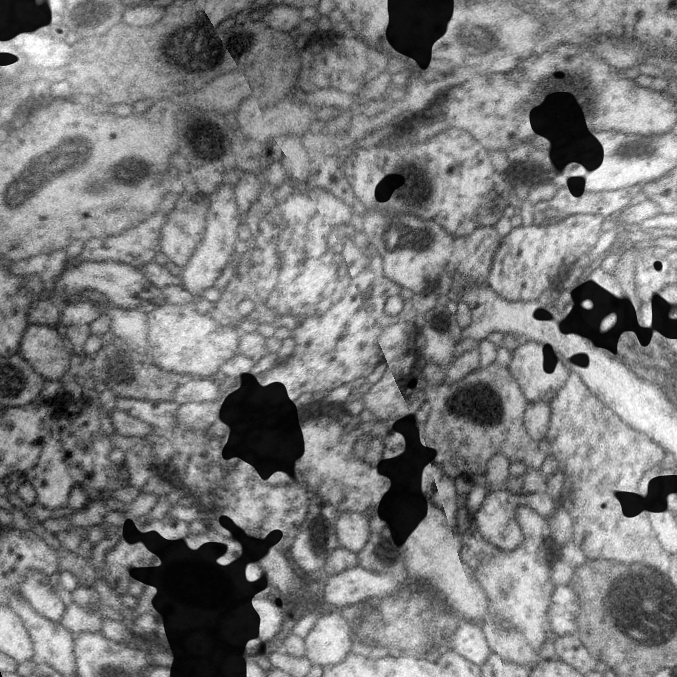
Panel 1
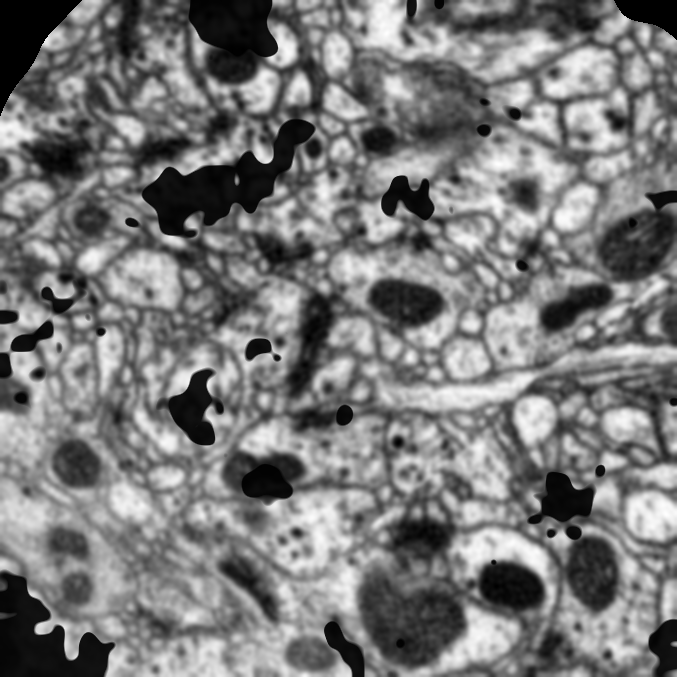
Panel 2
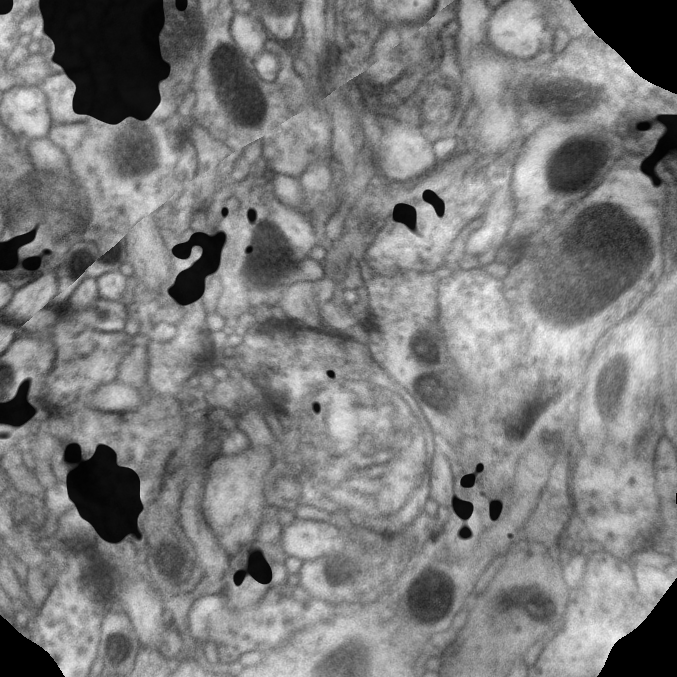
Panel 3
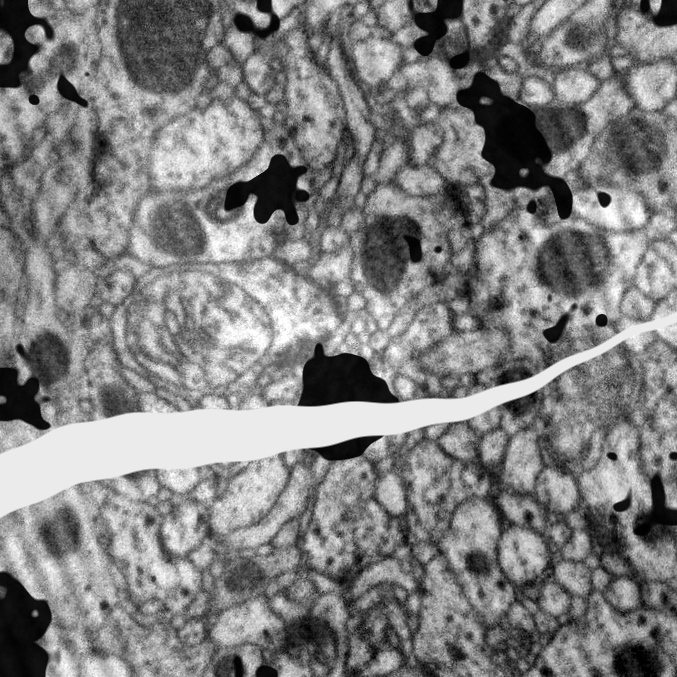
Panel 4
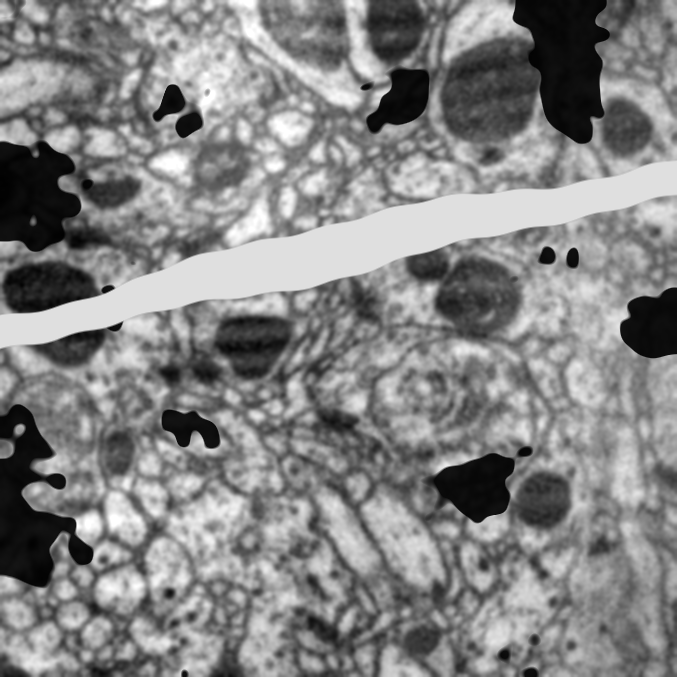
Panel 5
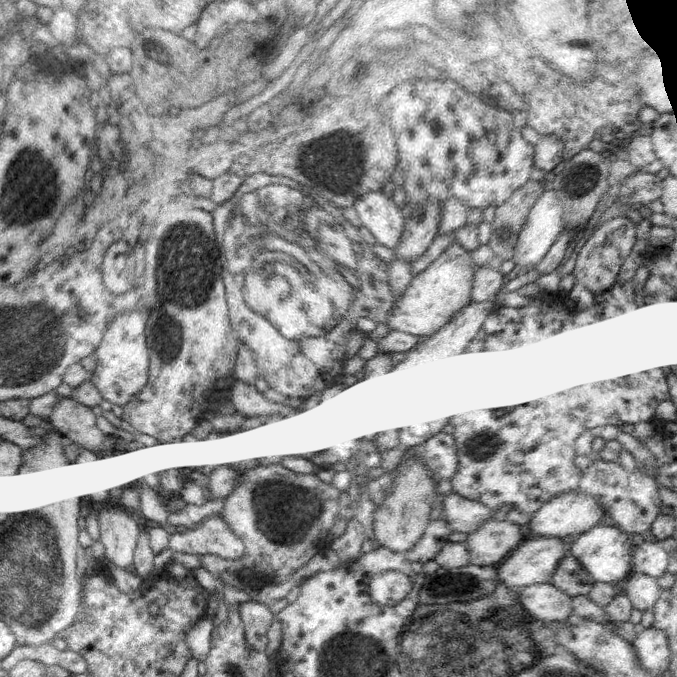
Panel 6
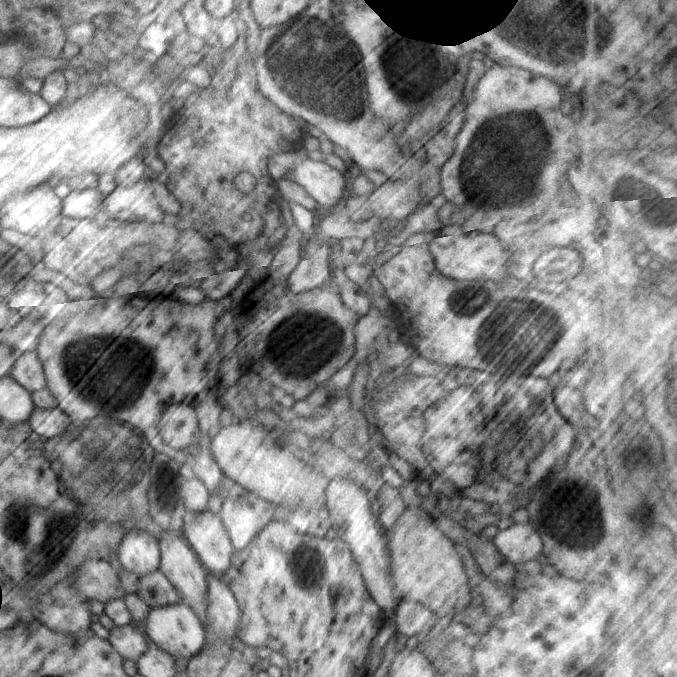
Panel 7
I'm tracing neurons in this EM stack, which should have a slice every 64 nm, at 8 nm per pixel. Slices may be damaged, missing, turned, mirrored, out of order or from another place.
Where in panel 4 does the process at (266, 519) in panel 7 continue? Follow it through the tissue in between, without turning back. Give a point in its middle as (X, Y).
(458, 441)

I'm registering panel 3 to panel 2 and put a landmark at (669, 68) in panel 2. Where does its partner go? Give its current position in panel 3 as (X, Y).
(25, 39)

